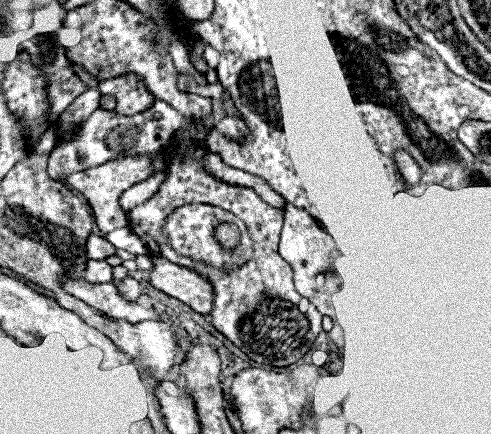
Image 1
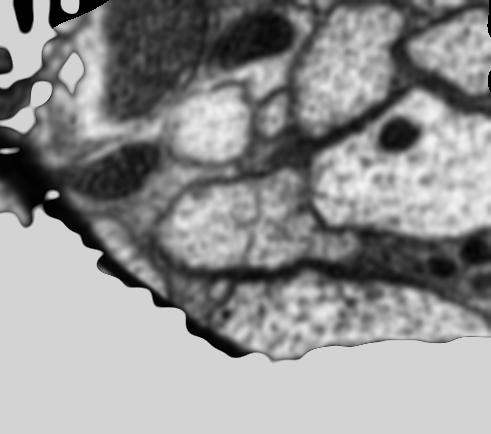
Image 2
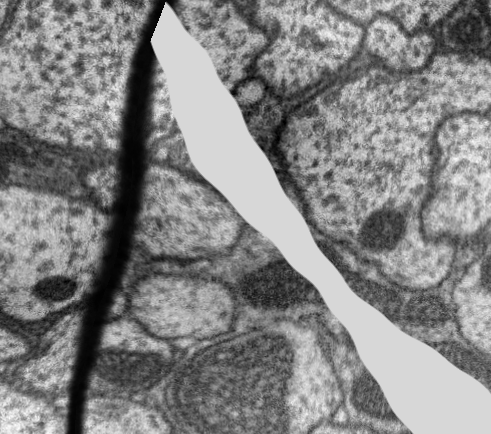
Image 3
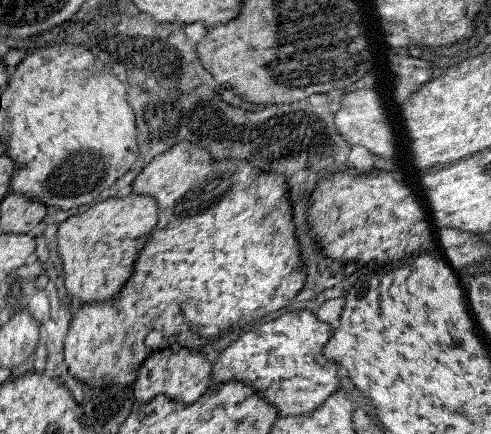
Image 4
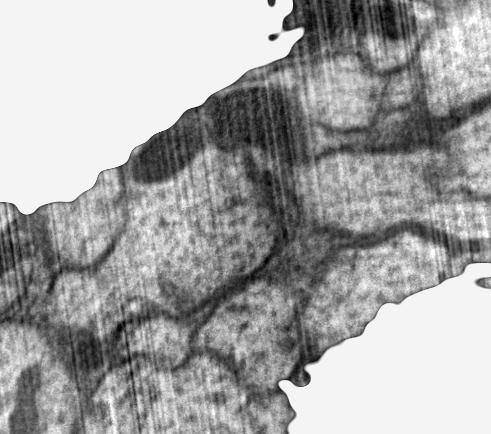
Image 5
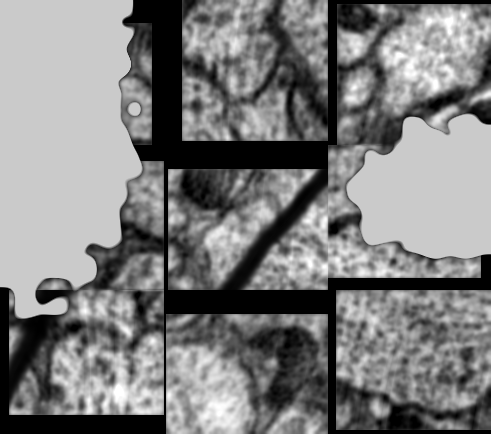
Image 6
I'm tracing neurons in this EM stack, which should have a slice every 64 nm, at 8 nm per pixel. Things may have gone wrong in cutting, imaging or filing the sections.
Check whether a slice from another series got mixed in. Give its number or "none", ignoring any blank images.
1

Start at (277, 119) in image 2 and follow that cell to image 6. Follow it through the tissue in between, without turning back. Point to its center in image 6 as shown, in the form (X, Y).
(360, 87)

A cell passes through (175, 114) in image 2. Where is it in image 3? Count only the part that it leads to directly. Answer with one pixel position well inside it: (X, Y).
(186, 306)

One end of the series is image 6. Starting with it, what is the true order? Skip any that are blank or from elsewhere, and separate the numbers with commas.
6, 5, 4, 3, 2

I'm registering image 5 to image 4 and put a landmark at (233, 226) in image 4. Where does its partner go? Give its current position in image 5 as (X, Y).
(196, 195)

